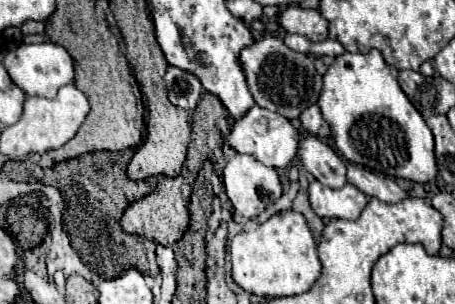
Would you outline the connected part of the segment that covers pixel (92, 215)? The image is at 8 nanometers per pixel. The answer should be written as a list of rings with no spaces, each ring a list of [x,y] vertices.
[[[131,149],[119,153],[101,151],[97,153],[97,161],[93,163],[85,153],[81,157],[57,163],[49,169],[41,169],[39,175],[41,183],[57,187],[65,199],[63,227],[71,239],[71,247],[77,251],[81,261],[103,279],[115,279],[129,269],[137,269],[143,275],[150,276],[157,276],[160,273],[156,261],[156,244],[145,237],[128,234],[119,227],[123,211],[133,201],[153,191],[153,179],[131,181],[127,177],[125,171],[131,157],[133,157]]]

